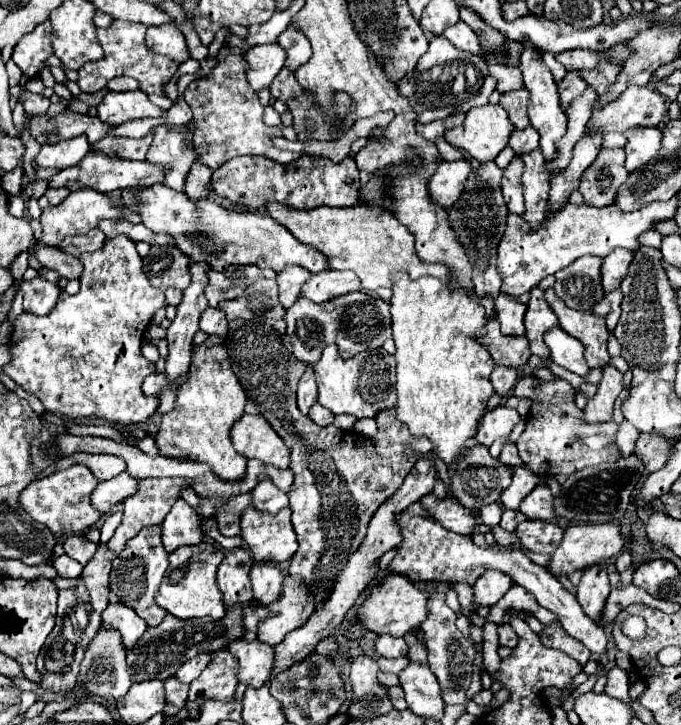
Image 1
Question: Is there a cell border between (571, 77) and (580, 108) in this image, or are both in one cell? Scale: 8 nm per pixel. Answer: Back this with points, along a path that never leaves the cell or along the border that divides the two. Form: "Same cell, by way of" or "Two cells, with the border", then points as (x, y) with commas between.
Two cells, with the border (566, 112), (570, 109), (571, 103), (573, 103), (575, 99), (581, 97), (581, 95), (587, 90), (588, 86)

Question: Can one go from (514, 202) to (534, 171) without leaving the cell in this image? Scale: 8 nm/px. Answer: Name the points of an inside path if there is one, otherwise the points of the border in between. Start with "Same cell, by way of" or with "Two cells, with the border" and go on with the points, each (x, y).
Two cells, with the border (522, 157), (523, 163), (525, 164), (525, 172), (522, 176), (522, 184), (524, 193), (524, 204), (526, 207), (525, 212), (522, 215)

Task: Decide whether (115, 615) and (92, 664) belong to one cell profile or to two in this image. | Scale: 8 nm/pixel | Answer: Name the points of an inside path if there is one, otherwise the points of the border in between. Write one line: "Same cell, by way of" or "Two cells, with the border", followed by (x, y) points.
Two cells, with the border (100, 628), (118, 631), (121, 634), (121, 641), (122, 644), (125, 646), (126, 651)

